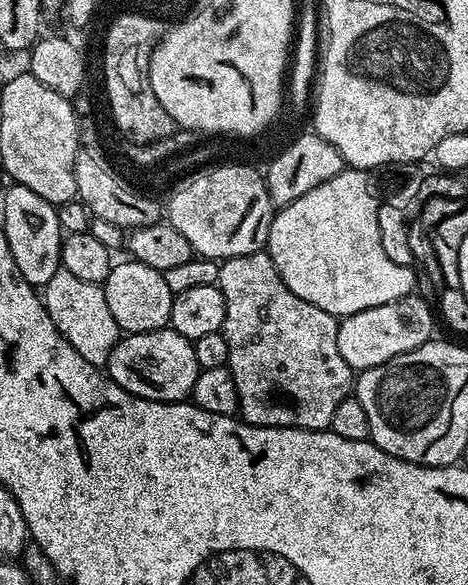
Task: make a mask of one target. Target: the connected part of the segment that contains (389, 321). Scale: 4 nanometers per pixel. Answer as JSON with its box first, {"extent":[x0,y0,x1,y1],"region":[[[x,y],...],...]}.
{"extent":[338,294,435,370],"region":[[[411,294],[388,302],[384,306],[372,306],[345,317],[338,326],[338,345],[344,362],[352,370],[375,368],[408,350],[427,343],[435,335],[435,313],[418,297]]]}

